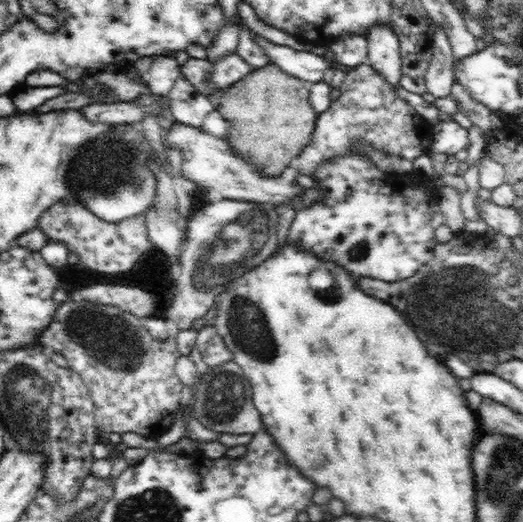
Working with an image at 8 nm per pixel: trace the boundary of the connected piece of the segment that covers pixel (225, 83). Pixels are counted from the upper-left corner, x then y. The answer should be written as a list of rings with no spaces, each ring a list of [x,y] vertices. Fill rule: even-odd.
[[[234,52],[214,63],[212,84],[216,86],[217,91],[222,92],[226,88],[232,87],[234,83],[242,81],[246,75],[250,75],[253,71],[253,67]]]

